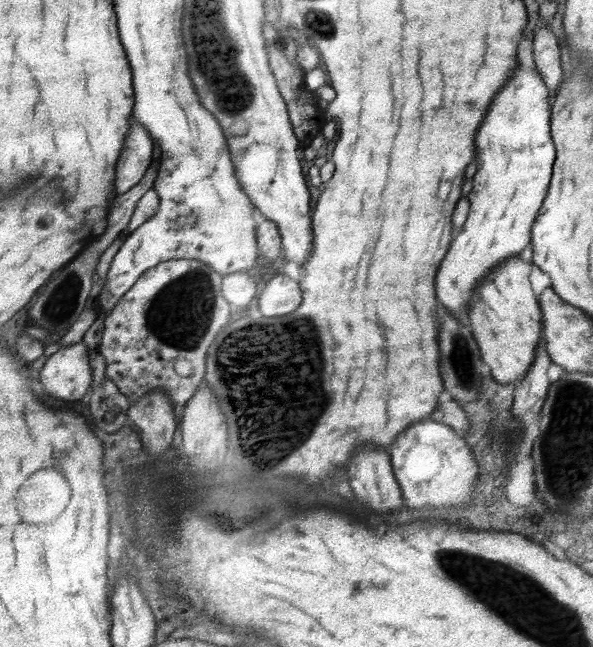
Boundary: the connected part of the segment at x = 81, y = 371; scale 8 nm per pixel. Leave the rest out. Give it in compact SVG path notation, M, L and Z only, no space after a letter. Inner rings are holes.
M82 340L67 348L58 348L40 370L39 381L45 394L65 401L80 400L92 384L88 346Z

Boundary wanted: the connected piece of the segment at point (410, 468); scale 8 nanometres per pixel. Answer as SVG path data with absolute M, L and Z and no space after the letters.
M420 420L396 435L388 450L396 482L410 508L464 507L474 501L478 464L464 438L452 427Z

